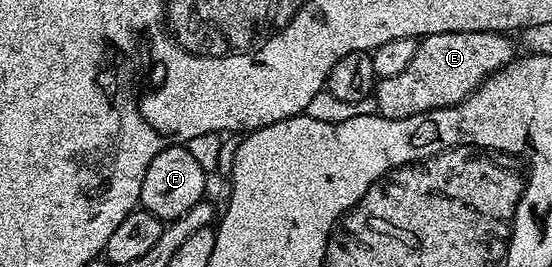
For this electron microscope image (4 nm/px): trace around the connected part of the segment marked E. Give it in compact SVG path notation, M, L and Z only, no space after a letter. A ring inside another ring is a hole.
M448 32L424 37L417 45L415 58L400 74L377 81L377 112L398 120L461 104L487 77L515 58L509 40L503 32Z

